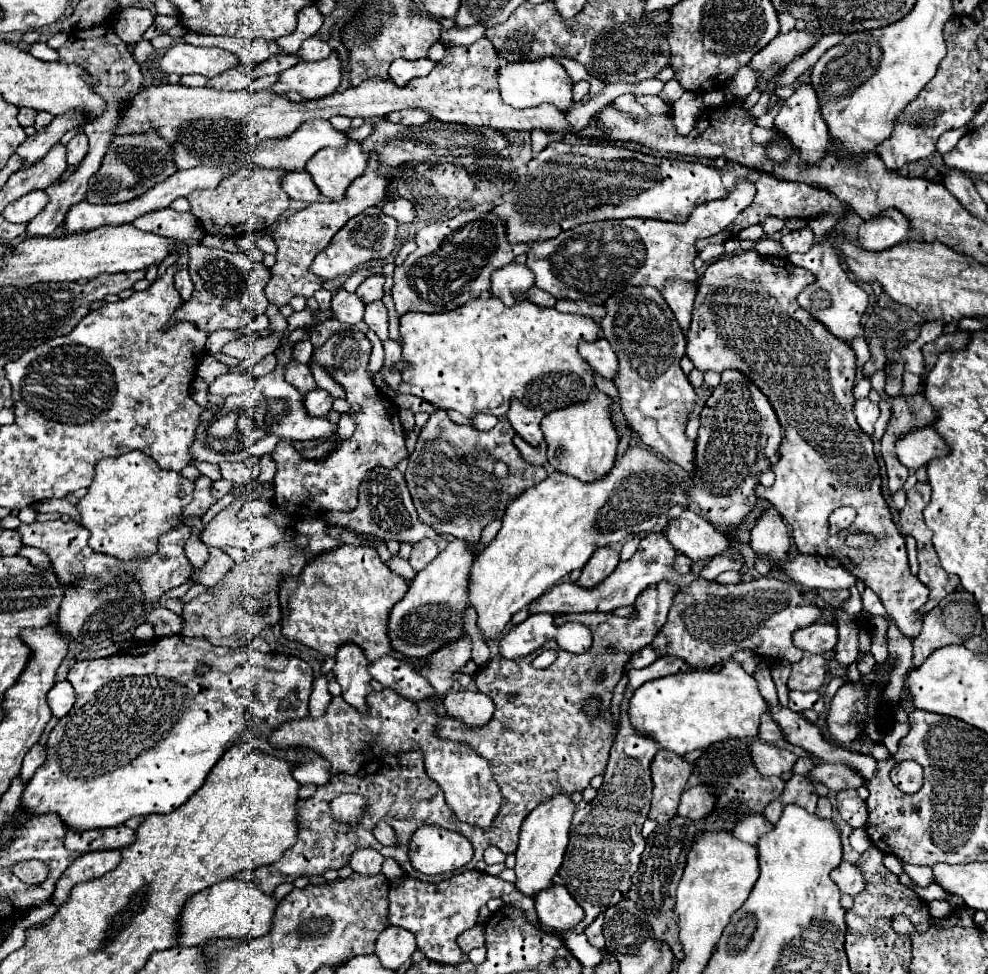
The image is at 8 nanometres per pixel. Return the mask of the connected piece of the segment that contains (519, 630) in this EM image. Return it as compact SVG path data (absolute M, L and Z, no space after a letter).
M529 615L523 623L513 625L511 631L499 641L499 655L505 659L519 659L537 651L547 639L553 639L555 633L557 627L553 625L553 615Z

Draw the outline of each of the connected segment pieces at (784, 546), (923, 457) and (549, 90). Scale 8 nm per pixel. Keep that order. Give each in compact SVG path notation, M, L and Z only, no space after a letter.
M771 505L761 513L761 517L755 521L751 529L751 549L757 555L767 555L771 559L785 559L791 549L791 537L789 527L781 519L779 511Z
M933 427L913 431L897 441L897 457L907 469L925 467L929 461L945 455L949 455L949 445Z
M555 57L503 65L499 69L499 91L503 101L515 109L527 109L537 107L541 103L551 103L559 107L559 111L567 113L573 105L573 81Z

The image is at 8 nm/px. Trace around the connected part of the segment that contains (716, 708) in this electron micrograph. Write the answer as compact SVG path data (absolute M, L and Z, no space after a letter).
M727 661L719 673L687 671L641 685L629 703L629 721L637 733L651 737L679 757L689 751L709 747L729 737L755 737L759 729L759 715L767 711L767 701L757 689L757 681L747 675L741 665Z

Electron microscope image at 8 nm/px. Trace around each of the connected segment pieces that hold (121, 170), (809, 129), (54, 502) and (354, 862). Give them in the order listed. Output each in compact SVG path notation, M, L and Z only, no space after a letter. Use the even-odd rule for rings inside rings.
M131 133L131 135L119 135L111 143L99 171L89 181L89 203L125 203L147 189L155 187L157 183L165 181L177 171L177 165L173 161L171 145L167 145L159 135L151 133L151 139L145 133ZM151 155L151 163L147 163Z
M809 83L801 85L787 101L783 101L779 115L775 117L775 129L785 133L793 141L793 145L799 149L799 165L801 167L817 165L829 149L829 131L827 131L827 125L821 117L815 89L811 89Z
M47 499L47 501L41 501L37 505L33 505L39 513L45 513L45 511L57 511L57 513L65 513L69 515L75 523L79 523L79 511L75 509L75 505L71 505L67 499Z
M359 849L351 857L351 867L353 867L355 873L369 877L369 875L381 873L383 861L385 861L385 857L379 851L375 851L375 849Z

